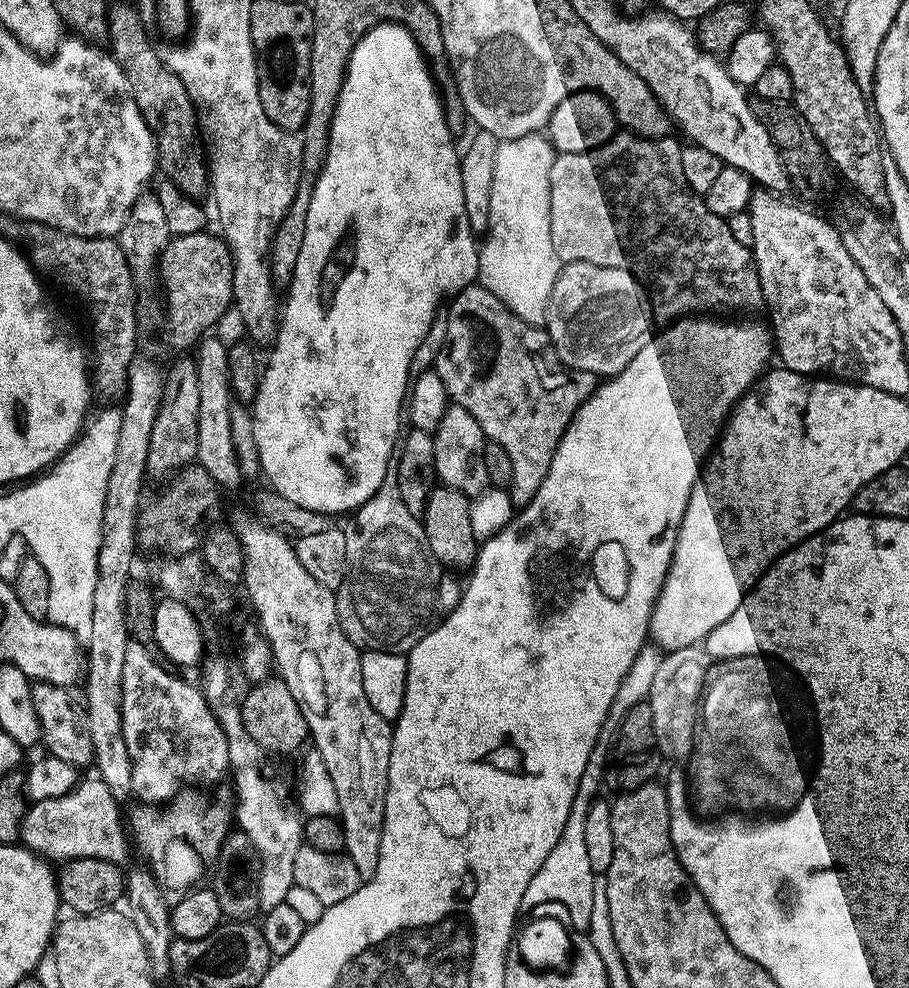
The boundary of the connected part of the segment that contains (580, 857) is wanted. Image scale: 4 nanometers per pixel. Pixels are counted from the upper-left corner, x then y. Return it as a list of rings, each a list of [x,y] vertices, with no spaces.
[[[597,744],[592,748],[591,758],[588,760],[586,770],[583,771],[582,778],[579,779],[578,790],[571,802],[570,816],[564,824],[559,841],[547,855],[539,870],[535,872],[529,886],[526,886],[526,891],[522,894],[522,902],[520,903],[520,911],[524,914],[546,904],[560,904],[566,910],[568,920],[574,928],[572,930],[578,934],[585,933],[590,924],[595,873],[587,857],[585,824],[589,806],[592,805],[594,797],[599,793],[597,792],[599,788],[602,788],[606,752],[607,747],[602,744]]]

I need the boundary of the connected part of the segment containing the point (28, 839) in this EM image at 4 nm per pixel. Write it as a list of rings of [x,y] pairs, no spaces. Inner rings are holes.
[[[84,778],[61,797],[33,803],[25,811],[20,840],[23,847],[52,862],[67,862],[78,858],[119,861],[120,851],[124,848],[124,828],[120,825],[119,807],[121,805],[106,782],[101,778]]]

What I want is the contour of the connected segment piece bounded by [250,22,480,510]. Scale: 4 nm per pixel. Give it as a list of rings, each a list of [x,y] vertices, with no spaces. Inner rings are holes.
[[[385,22],[385,23],[382,23],[382,24],[376,24],[376,25],[375,25],[375,26],[374,26],[374,27],[373,27],[373,28],[372,28],[372,29],[371,29],[371,30],[369,30],[369,32],[366,32],[366,33],[364,33],[364,35],[363,35],[363,36],[361,36],[361,37],[360,37],[360,39],[359,39],[359,40],[357,40],[357,41],[356,41],[356,44],[355,44],[355,46],[354,46],[354,47],[352,47],[352,53],[351,53],[351,54],[350,54],[350,58],[349,58],[349,59],[348,59],[348,67],[347,67],[347,68],[345,68],[345,69],[344,69],[344,81],[343,81],[343,82],[342,82],[342,84],[341,84],[341,86],[340,86],[340,96],[341,96],[341,97],[344,97],[344,99],[345,99],[345,98],[346,98],[346,96],[348,96],[348,100],[344,100],[344,99],[341,99],[341,100],[340,100],[340,101],[339,101],[339,103],[337,103],[337,104],[336,104],[336,106],[335,106],[335,108],[334,108],[334,109],[333,109],[333,111],[332,111],[332,117],[333,117],[333,119],[336,119],[336,120],[337,120],[337,121],[338,121],[338,120],[340,120],[340,121],[342,121],[342,122],[344,122],[344,121],[345,121],[345,122],[346,122],[346,123],[347,123],[347,124],[346,124],[346,126],[347,126],[347,130],[346,130],[346,132],[340,132],[340,133],[338,133],[338,134],[337,134],[337,136],[336,136],[336,143],[334,143],[334,144],[332,144],[332,145],[330,145],[330,146],[329,146],[329,148],[328,148],[328,153],[326,153],[326,154],[325,154],[325,156],[324,156],[324,165],[322,165],[322,166],[321,166],[321,168],[320,168],[320,177],[318,177],[318,178],[317,178],[317,180],[316,180],[316,185],[314,185],[314,186],[313,186],[313,188],[312,188],[312,197],[310,197],[310,198],[309,198],[309,200],[308,200],[308,213],[306,213],[306,214],[305,214],[305,216],[304,216],[304,237],[302,237],[302,238],[301,238],[301,240],[300,240],[300,244],[299,244],[299,243],[298,243],[298,247],[297,247],[297,248],[296,248],[296,265],[295,265],[295,266],[294,266],[294,270],[293,270],[293,271],[292,271],[292,283],[291,283],[291,284],[289,284],[289,285],[287,285],[287,288],[286,288],[286,292],[288,292],[288,301],[286,301],[286,302],[285,302],[285,304],[284,304],[284,301],[283,301],[283,304],[282,304],[282,315],[281,315],[281,317],[280,317],[280,319],[279,319],[279,321],[278,321],[278,327],[277,327],[277,330],[276,330],[276,339],[275,339],[275,341],[274,341],[274,343],[273,343],[273,344],[272,344],[272,345],[271,345],[271,348],[270,348],[270,351],[272,351],[272,353],[270,353],[270,354],[269,354],[269,356],[268,356],[268,360],[267,360],[267,356],[266,356],[266,363],[265,363],[265,364],[264,364],[264,365],[263,365],[263,368],[262,368],[262,375],[261,375],[261,377],[260,377],[260,389],[259,389],[259,390],[258,390],[258,394],[257,394],[257,395],[256,395],[256,398],[255,398],[255,400],[253,400],[253,401],[252,401],[252,403],[251,403],[251,405],[250,405],[250,411],[251,411],[251,414],[252,414],[252,421],[253,421],[253,422],[254,422],[254,442],[255,442],[255,443],[256,443],[256,445],[257,445],[257,446],[258,446],[258,458],[259,458],[259,459],[260,459],[260,466],[261,466],[261,469],[262,469],[262,472],[263,472],[263,475],[265,475],[265,474],[266,474],[266,475],[268,475],[268,480],[269,480],[269,482],[270,482],[270,483],[272,483],[272,484],[269,484],[269,485],[271,485],[271,487],[272,487],[272,488],[273,488],[273,489],[274,489],[274,490],[275,490],[275,491],[276,491],[276,492],[277,492],[277,493],[278,493],[278,494],[282,494],[282,495],[283,495],[283,496],[287,496],[287,497],[289,497],[289,498],[294,498],[294,499],[295,499],[295,501],[296,501],[296,503],[298,503],[298,504],[307,504],[307,505],[309,505],[309,506],[328,506],[328,505],[324,505],[324,504],[349,504],[349,506],[350,506],[350,507],[349,507],[349,509],[352,509],[352,510],[355,510],[355,509],[358,509],[358,508],[360,508],[360,507],[361,507],[361,506],[362,506],[362,505],[363,505],[363,504],[364,504],[364,503],[366,503],[366,501],[368,501],[368,500],[369,500],[369,499],[370,499],[370,497],[371,497],[371,496],[373,496],[373,494],[375,494],[375,492],[377,492],[377,490],[379,490],[379,488],[380,488],[380,487],[381,487],[381,486],[383,486],[383,484],[384,484],[384,479],[385,479],[385,478],[386,478],[386,470],[387,470],[387,469],[388,469],[388,467],[390,467],[390,461],[391,461],[391,460],[392,460],[392,459],[393,459],[393,456],[394,456],[394,449],[395,449],[395,448],[396,448],[396,447],[397,447],[397,444],[398,444],[398,437],[399,437],[399,436],[400,436],[400,435],[401,435],[401,432],[402,432],[402,427],[401,427],[401,428],[400,428],[400,407],[402,407],[402,409],[403,409],[403,408],[404,408],[404,407],[405,407],[405,404],[406,404],[406,397],[407,397],[407,396],[408,396],[408,395],[409,395],[409,392],[410,392],[410,373],[411,373],[411,372],[412,372],[412,359],[413,359],[413,358],[414,358],[414,350],[418,350],[418,342],[422,342],[422,338],[426,338],[426,330],[430,330],[430,326],[431,326],[431,325],[432,325],[432,320],[433,320],[433,318],[435,318],[435,316],[436,316],[436,315],[438,315],[438,309],[439,309],[439,308],[436,308],[436,307],[438,307],[438,306],[439,306],[439,304],[440,304],[440,299],[442,299],[442,298],[443,298],[443,296],[444,296],[444,295],[446,295],[446,294],[447,294],[447,292],[452,292],[452,293],[451,293],[451,294],[456,294],[456,293],[459,293],[459,292],[460,292],[460,291],[461,291],[461,290],[464,290],[464,289],[467,289],[467,288],[468,288],[468,287],[469,287],[469,285],[471,285],[471,284],[472,284],[472,283],[473,283],[473,281],[475,281],[475,280],[476,280],[476,279],[477,279],[477,277],[479,277],[479,275],[480,275],[480,249],[479,249],[479,247],[478,247],[478,236],[477,236],[477,233],[475,233],[475,232],[473,232],[473,231],[472,231],[472,228],[471,228],[471,226],[470,226],[470,222],[468,222],[468,221],[467,221],[467,216],[466,216],[466,205],[465,205],[465,199],[464,199],[464,197],[463,197],[463,194],[462,194],[462,170],[461,170],[461,169],[460,169],[460,159],[461,159],[461,153],[460,153],[460,152],[459,152],[459,151],[458,151],[458,148],[457,148],[457,150],[456,150],[456,144],[455,144],[455,142],[454,142],[454,141],[452,141],[452,136],[454,136],[454,132],[453,132],[453,129],[451,129],[451,128],[449,128],[449,127],[448,127],[448,119],[447,119],[447,118],[445,118],[445,116],[444,116],[444,102],[443,102],[443,99],[442,99],[442,96],[441,96],[441,93],[440,93],[440,92],[439,92],[439,91],[438,91],[438,81],[437,81],[437,79],[436,79],[436,77],[435,77],[435,76],[433,76],[433,74],[432,74],[432,69],[431,69],[431,67],[430,67],[430,65],[429,65],[429,63],[428,63],[428,61],[427,61],[427,60],[425,60],[425,59],[424,59],[424,51],[422,51],[422,50],[421,50],[421,48],[420,48],[420,47],[419,47],[419,46],[418,46],[418,42],[417,42],[417,41],[416,41],[416,39],[414,39],[414,38],[413,38],[413,36],[412,36],[412,35],[411,35],[411,34],[410,34],[410,30],[409,30],[409,29],[408,29],[408,28],[405,28],[405,27],[404,27],[404,25],[402,25],[402,24],[398,24],[398,23],[395,23],[395,22]]]

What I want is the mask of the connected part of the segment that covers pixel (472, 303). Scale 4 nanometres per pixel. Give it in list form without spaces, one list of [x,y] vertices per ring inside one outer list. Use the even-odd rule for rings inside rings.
[[[472,286],[463,294],[457,295],[453,300],[456,301],[453,302],[452,309],[447,309],[446,312],[446,338],[442,342],[442,346],[436,355],[434,365],[435,372],[441,376],[451,403],[461,404],[466,410],[470,410],[470,414],[474,414],[478,426],[484,431],[485,437],[494,442],[498,442],[498,446],[502,446],[502,450],[506,450],[506,454],[510,458],[510,463],[514,465],[512,485],[506,490],[508,495],[512,498],[513,505],[523,506],[529,504],[534,498],[538,486],[542,486],[542,478],[546,478],[546,470],[550,470],[550,462],[558,450],[558,442],[563,438],[565,430],[570,426],[573,415],[579,410],[581,404],[586,403],[586,401],[596,393],[598,377],[592,372],[583,372],[582,370],[569,368],[567,364],[563,364],[559,354],[556,352],[556,347],[554,347],[551,340],[548,339],[547,331],[545,331],[543,327],[526,322],[521,316],[510,311],[510,309],[500,301],[499,295],[497,295],[493,289],[483,286]]]

